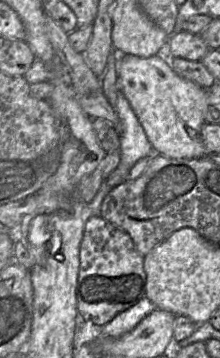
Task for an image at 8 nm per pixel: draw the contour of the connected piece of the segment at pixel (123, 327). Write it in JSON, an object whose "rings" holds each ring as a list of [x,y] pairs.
{"rings":[[[145,296],[129,309],[119,313],[112,321],[97,329],[99,335],[122,337],[134,329],[147,315],[156,310]]]}

